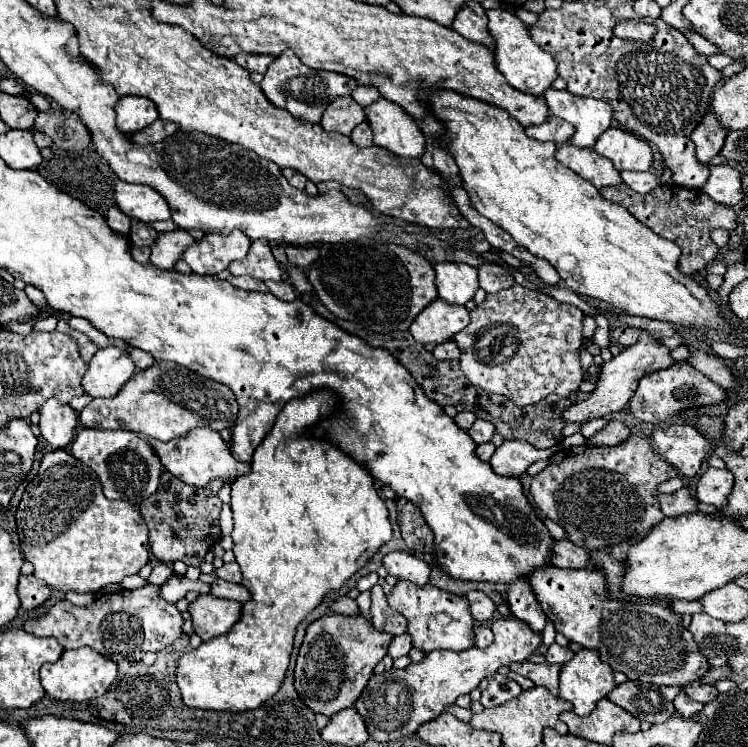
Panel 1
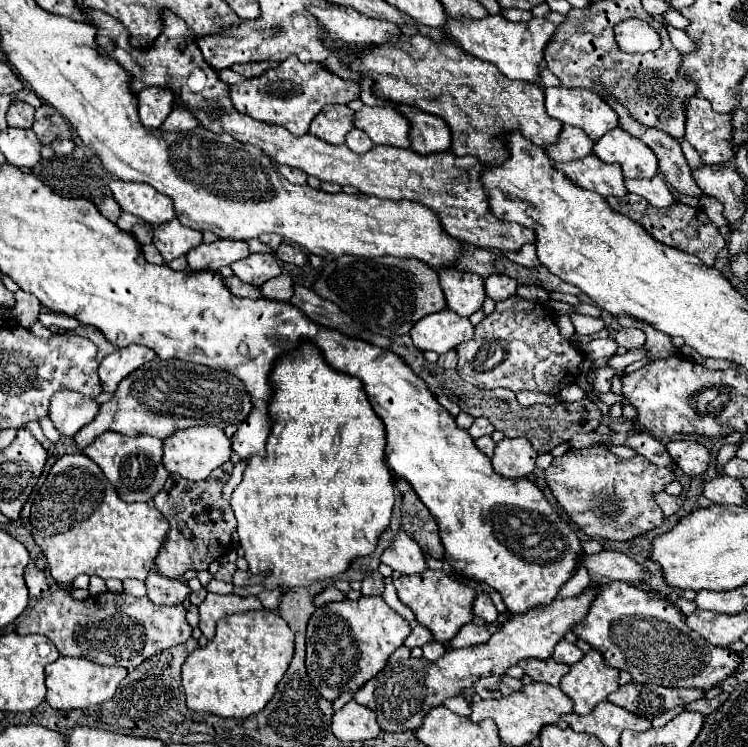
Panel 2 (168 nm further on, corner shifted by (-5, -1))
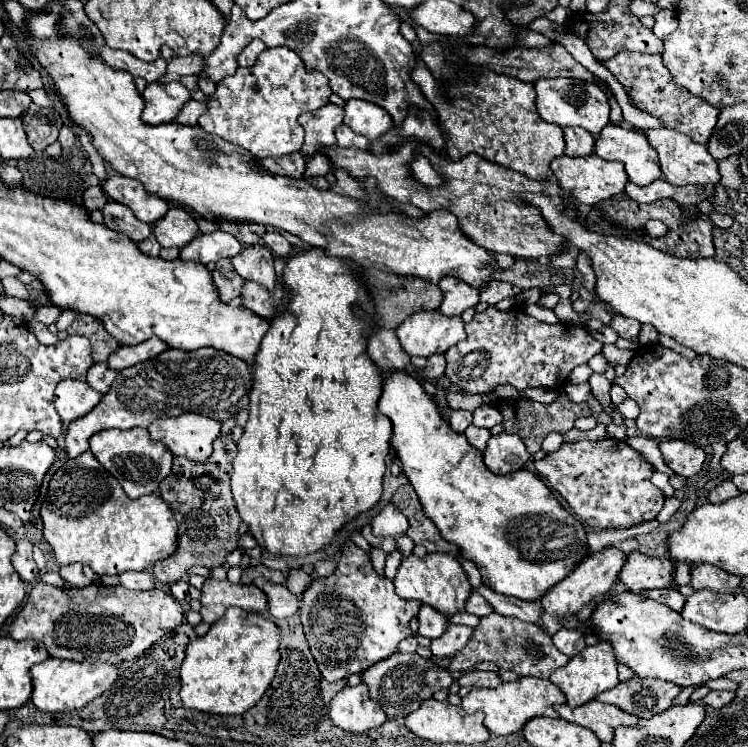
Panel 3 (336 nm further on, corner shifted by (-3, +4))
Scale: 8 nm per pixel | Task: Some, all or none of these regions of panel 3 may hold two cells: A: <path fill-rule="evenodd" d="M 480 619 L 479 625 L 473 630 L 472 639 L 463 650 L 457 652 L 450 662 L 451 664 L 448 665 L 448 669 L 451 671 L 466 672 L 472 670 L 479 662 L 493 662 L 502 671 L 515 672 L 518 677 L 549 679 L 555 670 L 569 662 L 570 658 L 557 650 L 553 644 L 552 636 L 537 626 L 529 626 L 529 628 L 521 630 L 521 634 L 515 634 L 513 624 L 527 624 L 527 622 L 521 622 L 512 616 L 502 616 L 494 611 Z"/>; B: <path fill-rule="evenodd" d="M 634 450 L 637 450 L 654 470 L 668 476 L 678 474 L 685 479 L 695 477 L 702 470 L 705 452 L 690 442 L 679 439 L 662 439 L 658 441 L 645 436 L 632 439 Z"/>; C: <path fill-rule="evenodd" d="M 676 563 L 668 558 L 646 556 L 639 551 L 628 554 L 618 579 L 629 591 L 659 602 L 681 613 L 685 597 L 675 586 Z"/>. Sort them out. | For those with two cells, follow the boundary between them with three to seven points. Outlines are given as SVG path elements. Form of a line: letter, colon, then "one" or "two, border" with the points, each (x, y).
A: one
B: two, border (659, 442), (658, 447), (662, 460), (675, 473)
C: two, border (674, 586), (651, 588), (640, 592)

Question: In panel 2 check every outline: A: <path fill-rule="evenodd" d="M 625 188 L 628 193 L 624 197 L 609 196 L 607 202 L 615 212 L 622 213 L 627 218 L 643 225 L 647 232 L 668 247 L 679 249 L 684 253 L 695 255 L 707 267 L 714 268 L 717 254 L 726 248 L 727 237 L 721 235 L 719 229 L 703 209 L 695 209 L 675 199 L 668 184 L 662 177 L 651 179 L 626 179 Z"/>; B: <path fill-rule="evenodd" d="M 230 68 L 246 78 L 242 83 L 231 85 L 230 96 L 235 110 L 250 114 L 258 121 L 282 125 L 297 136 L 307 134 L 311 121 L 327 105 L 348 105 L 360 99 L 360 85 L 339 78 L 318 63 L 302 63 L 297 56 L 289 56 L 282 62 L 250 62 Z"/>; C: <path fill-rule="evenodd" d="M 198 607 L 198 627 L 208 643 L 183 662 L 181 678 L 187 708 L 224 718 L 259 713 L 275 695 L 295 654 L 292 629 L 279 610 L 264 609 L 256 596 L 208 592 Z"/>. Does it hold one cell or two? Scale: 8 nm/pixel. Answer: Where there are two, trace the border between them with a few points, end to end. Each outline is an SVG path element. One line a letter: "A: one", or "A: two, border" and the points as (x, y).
A: two, border (628, 193), (642, 196), (655, 207), (666, 207), (675, 199)
B: two, border (278, 63), (260, 75), (246, 79)
C: two, border (263, 608), (224, 616), (216, 624), (213, 638), (208, 641)

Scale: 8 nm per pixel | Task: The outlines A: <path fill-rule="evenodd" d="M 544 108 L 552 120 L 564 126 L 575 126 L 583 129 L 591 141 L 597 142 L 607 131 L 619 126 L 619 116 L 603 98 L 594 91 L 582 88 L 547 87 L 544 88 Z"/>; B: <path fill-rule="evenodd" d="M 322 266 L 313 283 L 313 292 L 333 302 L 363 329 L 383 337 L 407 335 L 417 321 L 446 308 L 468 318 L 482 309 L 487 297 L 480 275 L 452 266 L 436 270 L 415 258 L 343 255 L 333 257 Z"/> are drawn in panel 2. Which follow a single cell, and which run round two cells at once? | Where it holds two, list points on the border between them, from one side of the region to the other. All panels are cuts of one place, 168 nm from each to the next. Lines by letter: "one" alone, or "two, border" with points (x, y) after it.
A: one
B: two, border (438, 270), (437, 275), (446, 307)

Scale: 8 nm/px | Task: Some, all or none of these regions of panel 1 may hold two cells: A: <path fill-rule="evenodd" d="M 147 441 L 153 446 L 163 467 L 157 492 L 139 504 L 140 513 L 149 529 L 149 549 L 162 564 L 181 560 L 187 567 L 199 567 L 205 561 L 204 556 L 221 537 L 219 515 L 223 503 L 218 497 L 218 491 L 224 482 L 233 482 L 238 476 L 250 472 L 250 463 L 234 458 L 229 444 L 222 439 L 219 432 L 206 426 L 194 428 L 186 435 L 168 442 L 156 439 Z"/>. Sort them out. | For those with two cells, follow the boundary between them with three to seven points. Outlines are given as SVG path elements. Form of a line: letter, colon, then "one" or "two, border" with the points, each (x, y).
A: two, border (163, 470), (192, 485), (206, 485), (213, 478), (224, 481)

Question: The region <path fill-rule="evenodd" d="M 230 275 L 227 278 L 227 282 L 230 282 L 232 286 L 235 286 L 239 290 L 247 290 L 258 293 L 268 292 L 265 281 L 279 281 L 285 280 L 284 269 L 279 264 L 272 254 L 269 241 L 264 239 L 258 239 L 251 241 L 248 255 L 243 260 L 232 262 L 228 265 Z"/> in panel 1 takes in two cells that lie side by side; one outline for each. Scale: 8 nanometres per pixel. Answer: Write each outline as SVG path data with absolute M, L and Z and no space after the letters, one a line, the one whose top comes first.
M258 239L251 241L248 255L243 260L228 265L230 275L250 276L260 281L285 280L284 269L272 254L269 241Z
M229 275L227 282L230 282L232 286L235 286L239 290L247 290L258 293L265 293L269 291L265 281L260 281L256 278L251 278L250 276Z

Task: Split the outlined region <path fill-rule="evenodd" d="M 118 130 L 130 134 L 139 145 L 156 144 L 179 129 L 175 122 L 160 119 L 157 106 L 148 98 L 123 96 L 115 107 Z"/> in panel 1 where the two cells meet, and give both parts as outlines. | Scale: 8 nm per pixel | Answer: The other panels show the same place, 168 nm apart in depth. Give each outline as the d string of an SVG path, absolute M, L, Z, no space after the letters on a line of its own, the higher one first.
M134 95L123 96L115 107L118 130L130 135L147 128L158 117L156 104L148 98Z
M158 117L147 128L139 130L139 132L133 132L131 138L134 143L139 145L156 144L171 134L175 134L178 129L179 125L175 124L175 122L164 122L164 120Z

